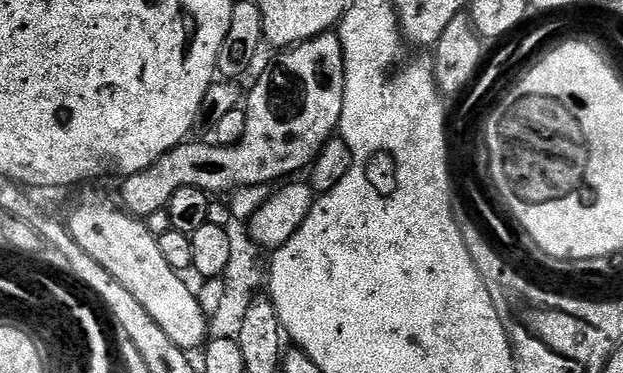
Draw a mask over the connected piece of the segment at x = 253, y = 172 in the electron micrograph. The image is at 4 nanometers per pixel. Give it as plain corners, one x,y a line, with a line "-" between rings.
328,31
315,37
312,41
303,41
300,45
293,45
282,50
283,53
263,74
259,77
259,82
251,89
251,94
246,94
245,97
245,110
247,113
247,122
245,123
244,137
240,139
233,146
225,147
215,143
209,143
209,145
202,145
201,142
192,140
190,143
184,143
178,145
175,149
170,149
165,155
161,155
161,159
157,159
157,163
153,163
145,171
135,173
131,177
126,178
122,182
123,185
123,197
121,196
122,204
125,206
127,212
134,213
136,217
145,219
149,215
153,215
153,211
161,211
166,209
169,199
173,199
173,191
181,191
181,187
186,185
192,185
198,189
203,189
207,193
212,195
223,195
219,193
230,194
232,191
236,191
247,186
270,186
270,181
282,182
284,179
291,179
294,173
299,173
308,168
318,157
319,153
323,149
324,145
336,136
339,120
341,119
341,107
343,106
343,100
345,99
345,55
343,54
343,48
339,42
338,36
334,32

